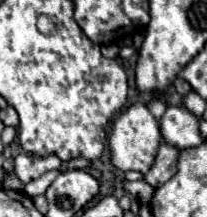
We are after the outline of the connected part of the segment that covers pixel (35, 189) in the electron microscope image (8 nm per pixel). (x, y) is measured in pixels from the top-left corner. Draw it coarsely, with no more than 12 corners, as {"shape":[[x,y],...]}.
{"shape":[[45,173],[25,185],[24,192],[33,198],[43,195],[60,174]]}

